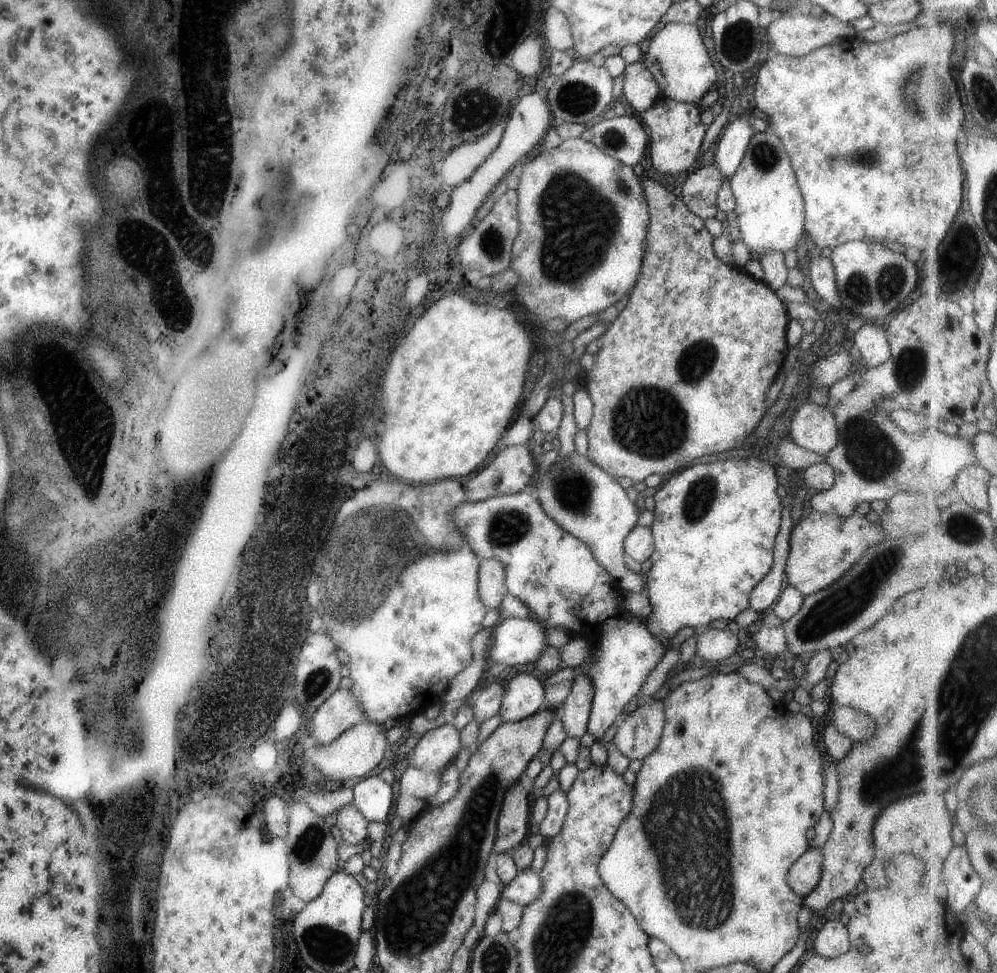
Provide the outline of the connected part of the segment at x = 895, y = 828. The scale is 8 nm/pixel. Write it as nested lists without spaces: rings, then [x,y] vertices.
[[[913,793],[911,798],[901,798],[883,809],[874,824],[874,855],[871,862],[863,869],[861,878],[869,889],[883,888],[887,884],[885,865],[890,856],[907,853],[924,862],[930,879],[938,879],[944,868],[944,862],[956,845],[952,837],[954,826],[953,802],[948,796],[939,794]]]

